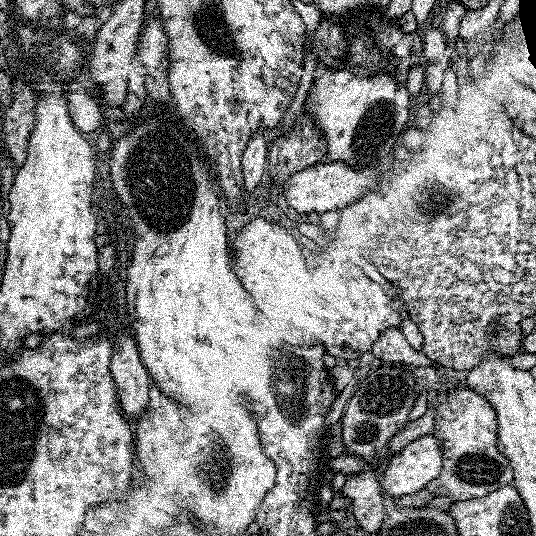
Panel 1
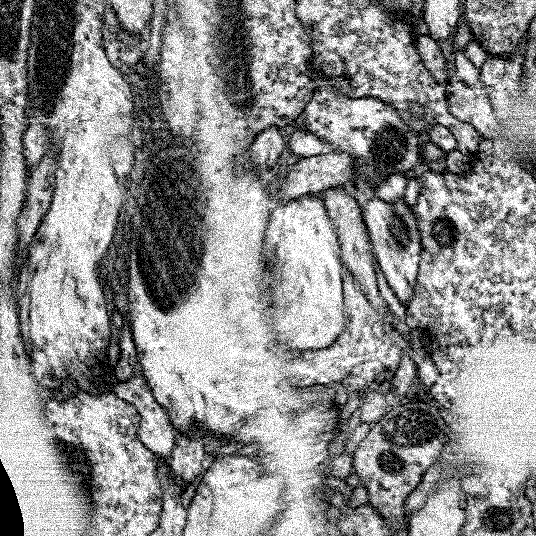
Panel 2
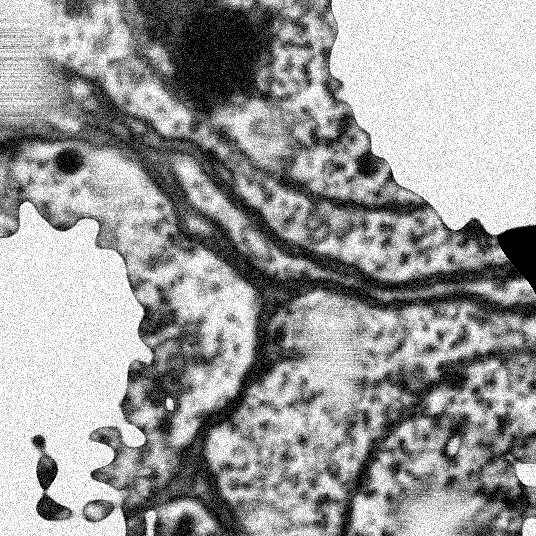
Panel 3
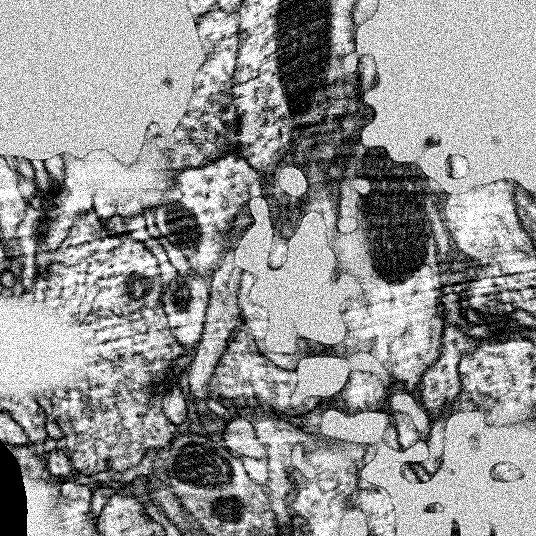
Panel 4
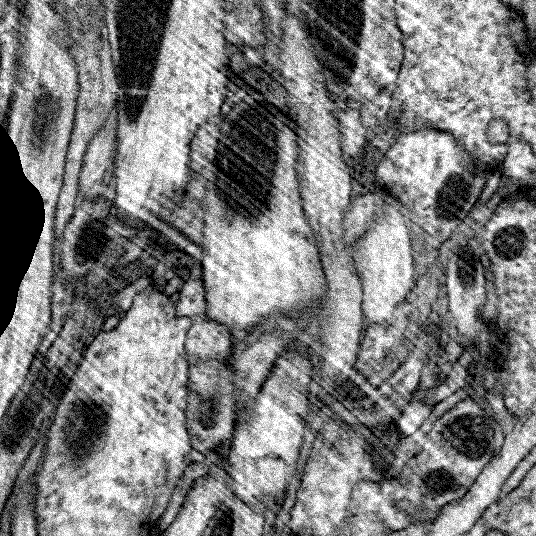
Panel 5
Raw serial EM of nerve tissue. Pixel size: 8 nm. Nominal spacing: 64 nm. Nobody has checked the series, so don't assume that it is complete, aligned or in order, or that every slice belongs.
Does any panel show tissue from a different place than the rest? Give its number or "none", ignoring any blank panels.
3

